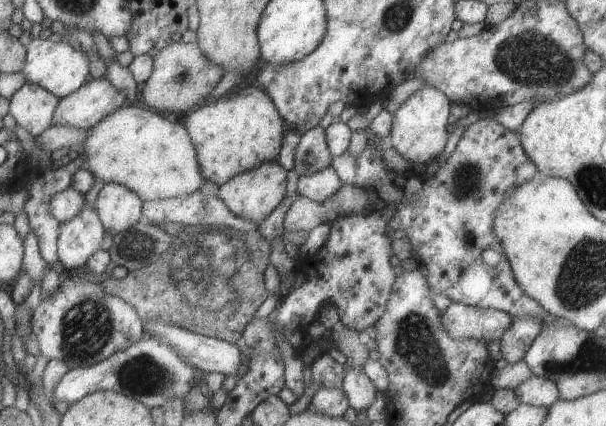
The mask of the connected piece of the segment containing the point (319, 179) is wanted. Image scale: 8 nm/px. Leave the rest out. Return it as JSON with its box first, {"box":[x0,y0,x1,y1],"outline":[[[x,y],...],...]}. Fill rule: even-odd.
{"box":[296,165,341,203],"outline":[[[329,165],[325,169],[306,176],[299,176],[296,192],[299,196],[321,203],[328,200],[341,187],[341,180]]]}

